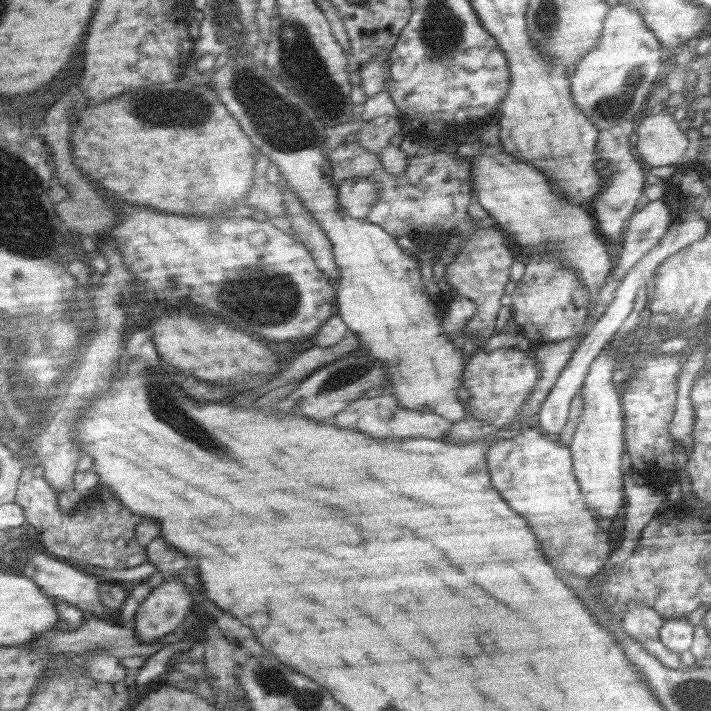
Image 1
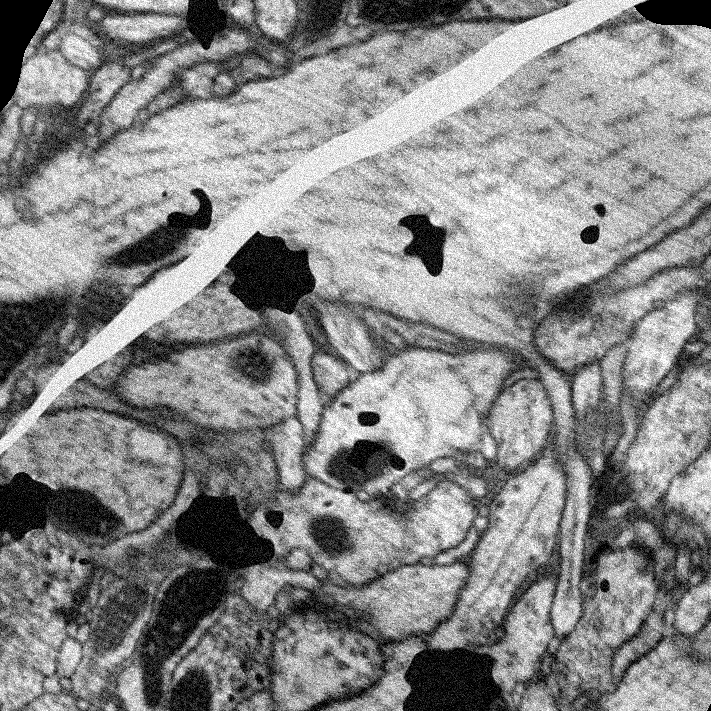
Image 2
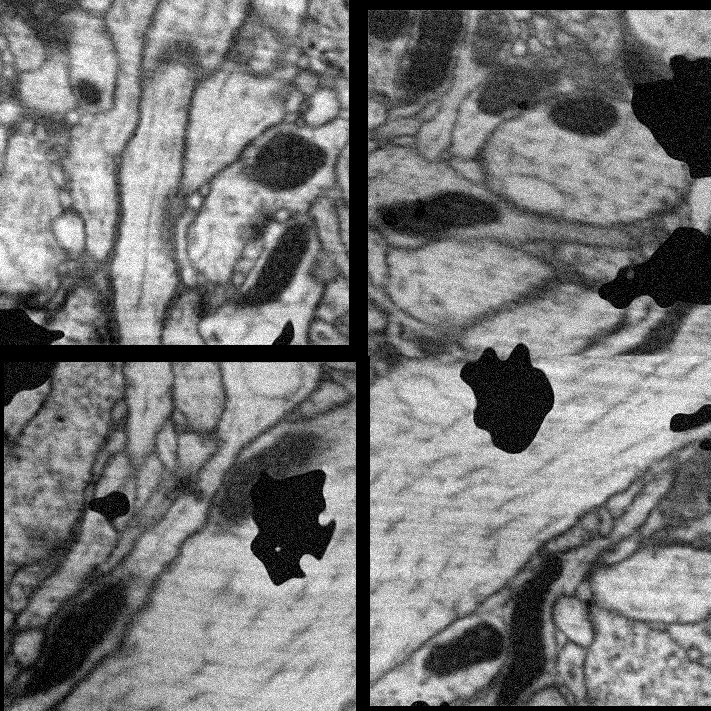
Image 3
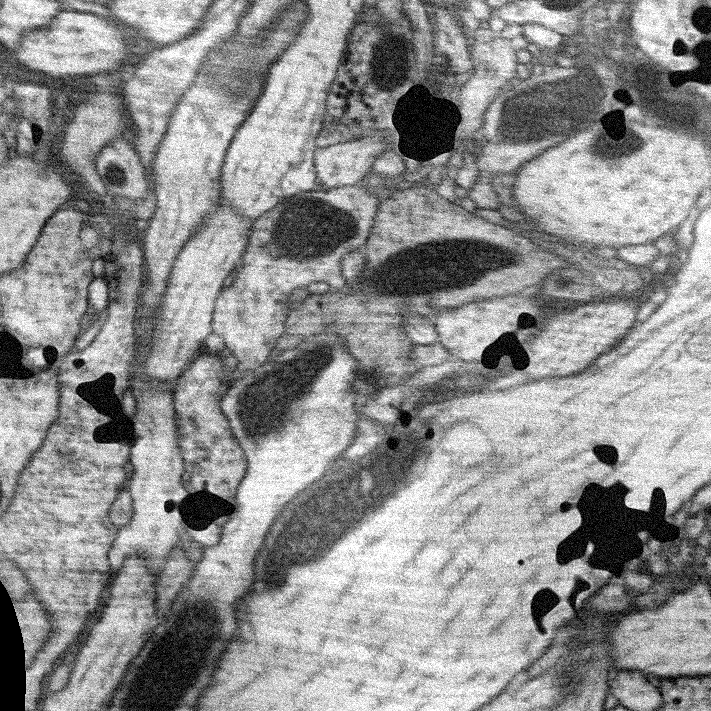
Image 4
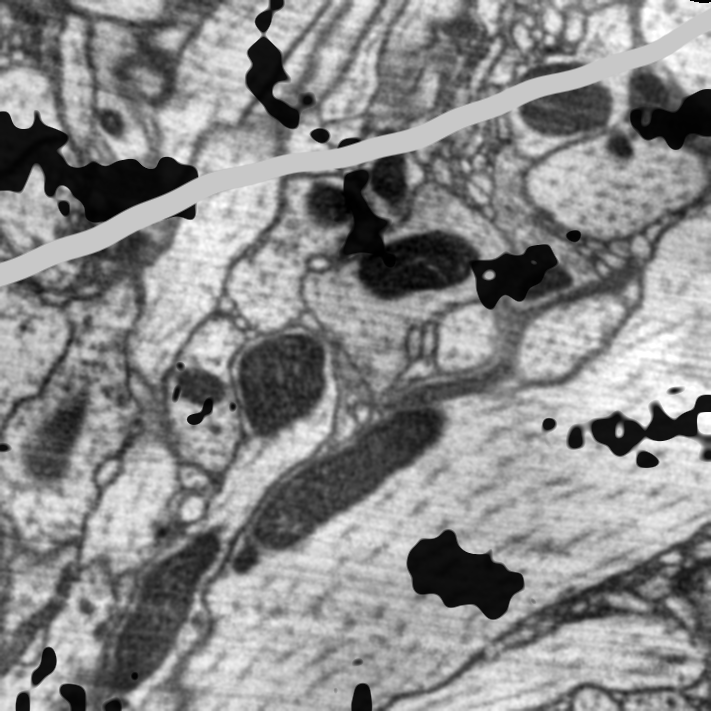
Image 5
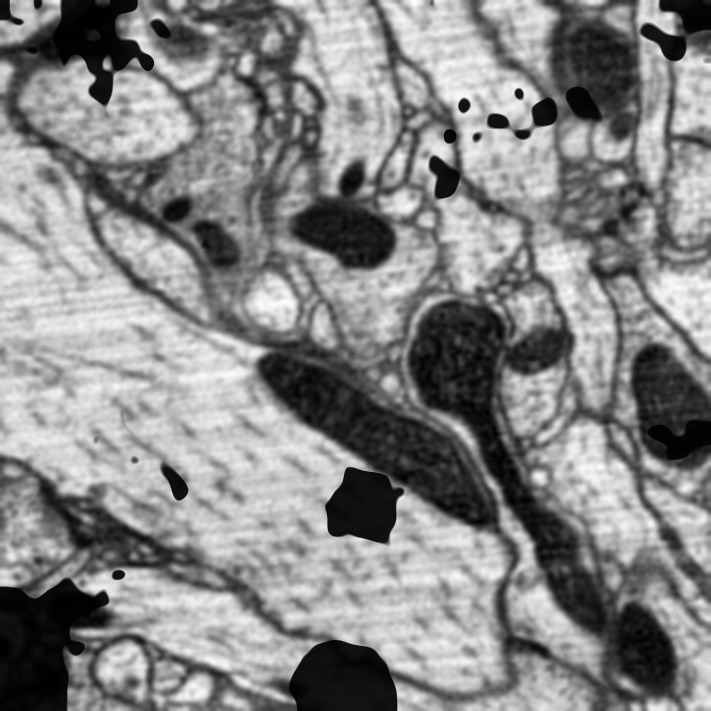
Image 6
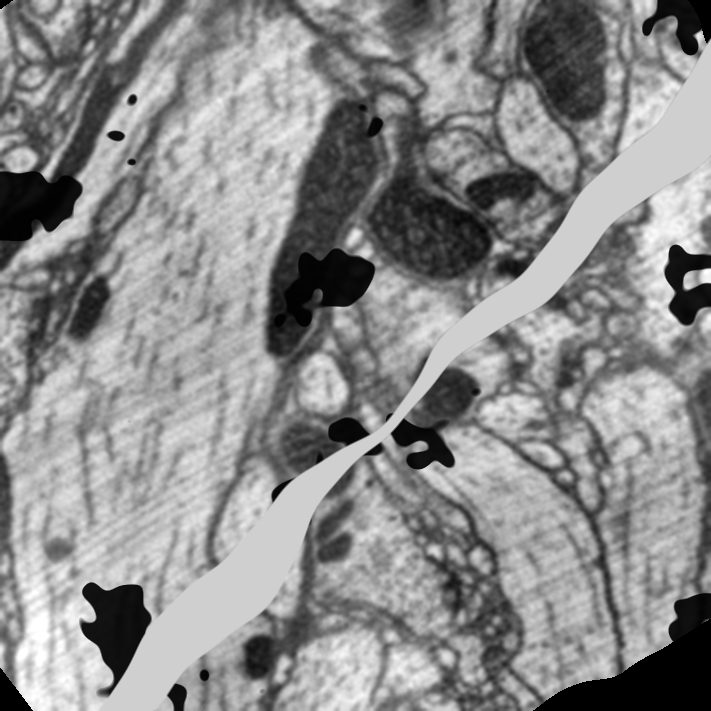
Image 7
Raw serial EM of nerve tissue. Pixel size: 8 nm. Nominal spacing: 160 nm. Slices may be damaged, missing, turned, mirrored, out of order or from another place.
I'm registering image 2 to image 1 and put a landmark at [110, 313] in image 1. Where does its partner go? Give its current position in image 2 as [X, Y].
[104, 287]

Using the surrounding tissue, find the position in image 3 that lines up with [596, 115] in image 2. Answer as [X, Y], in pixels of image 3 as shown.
[257, 695]

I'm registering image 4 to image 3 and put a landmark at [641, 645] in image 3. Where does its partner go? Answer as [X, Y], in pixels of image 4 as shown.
[707, 698]

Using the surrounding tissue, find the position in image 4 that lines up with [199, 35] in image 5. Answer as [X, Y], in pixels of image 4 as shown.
[188, 68]

